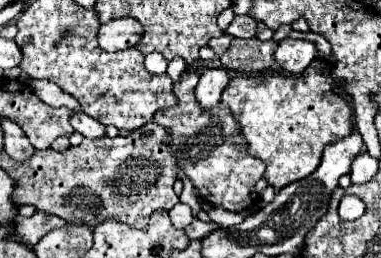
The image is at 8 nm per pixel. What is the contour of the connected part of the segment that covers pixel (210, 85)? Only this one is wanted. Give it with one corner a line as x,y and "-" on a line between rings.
212,68
206,70
200,76
200,82
196,86
196,100
204,110
210,110
214,106
218,106
220,102
220,94
226,88
226,84
230,82
230,74
226,72
226,68

